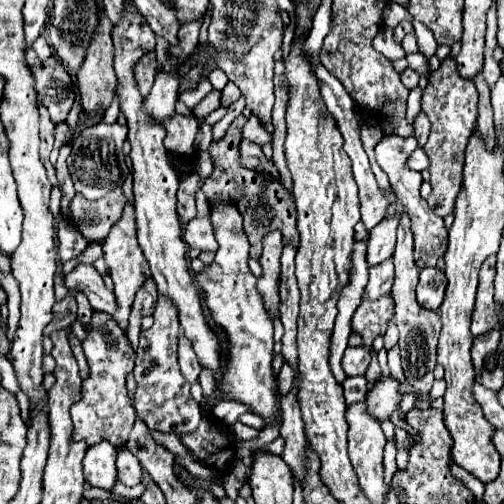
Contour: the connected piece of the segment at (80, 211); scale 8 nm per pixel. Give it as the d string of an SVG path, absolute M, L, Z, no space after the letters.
M121 187L113 189L113 193L107 193L97 201L87 201L77 193L69 205L69 215L87 241L103 241L109 229L121 217L125 201L127 199Z

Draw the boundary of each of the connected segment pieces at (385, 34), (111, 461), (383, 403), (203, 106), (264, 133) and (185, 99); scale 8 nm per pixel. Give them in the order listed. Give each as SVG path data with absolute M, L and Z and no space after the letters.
M385 27L385 29L379 29L379 33L373 37L373 47L383 53L387 59L391 61L397 61L397 59L405 59L405 51L401 45L395 43L393 39L393 29Z
M105 441L89 447L85 453L85 459L83 459L85 479L93 487L113 489L113 485L117 483L115 459L117 459L117 449Z
M381 377L379 381L373 383L365 403L367 403L369 415L381 423L391 419L391 413L397 411L401 399L403 399L403 393L399 391L399 381L393 377Z
M211 91L195 109L193 109L193 115L197 119L205 119L209 113L213 113L217 107L221 105L221 91Z
M251 115L251 117L247 119L247 123L243 125L242 136L247 137L247 139L253 139L259 147L269 145L269 143L271 143L271 137L273 137L273 135L259 123L259 119L257 119L255 115Z
M201 79L199 85L197 85L195 89L189 89L189 91L179 93L179 101L185 103L189 109L193 109L193 107L195 107L211 89L213 89L213 87L209 85L209 79Z

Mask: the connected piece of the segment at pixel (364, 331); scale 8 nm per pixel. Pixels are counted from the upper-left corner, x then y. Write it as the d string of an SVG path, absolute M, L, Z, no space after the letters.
M389 295L377 301L363 301L351 319L351 329L353 333L359 333L363 337L365 347L371 347L373 339L385 333L391 313L393 313L393 299Z

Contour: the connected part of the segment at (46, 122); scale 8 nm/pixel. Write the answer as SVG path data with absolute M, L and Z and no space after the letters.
M38 100L38 112L40 115L39 118L40 158L45 169L47 169L47 177L49 177L49 181L51 181L51 183L54 186L58 184L58 181L56 177L55 167L53 167L53 165L51 165L51 162L49 161L49 155L54 147L53 132L55 125L50 119L50 115L48 113L47 108L43 106L39 100Z

